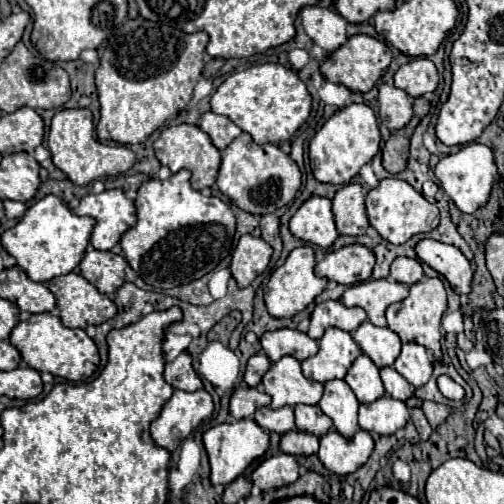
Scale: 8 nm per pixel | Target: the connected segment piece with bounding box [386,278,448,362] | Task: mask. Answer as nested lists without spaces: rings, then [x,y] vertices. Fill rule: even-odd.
[[[424,278],[418,284],[410,286],[410,294],[406,300],[392,304],[386,310],[386,320],[388,328],[400,336],[402,342],[416,342],[428,348],[434,356],[436,362],[442,362],[442,352],[440,352],[440,318],[446,310],[446,290],[440,278]]]

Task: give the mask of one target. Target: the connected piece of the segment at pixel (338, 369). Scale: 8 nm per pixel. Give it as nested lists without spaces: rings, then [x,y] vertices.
[[[330,328],[318,340],[318,354],[302,362],[302,374],[314,382],[330,382],[336,378],[344,378],[350,364],[362,354],[352,336],[344,330]]]

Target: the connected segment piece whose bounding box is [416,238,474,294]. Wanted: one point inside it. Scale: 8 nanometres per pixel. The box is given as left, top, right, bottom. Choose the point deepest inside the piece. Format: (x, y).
(445, 259)

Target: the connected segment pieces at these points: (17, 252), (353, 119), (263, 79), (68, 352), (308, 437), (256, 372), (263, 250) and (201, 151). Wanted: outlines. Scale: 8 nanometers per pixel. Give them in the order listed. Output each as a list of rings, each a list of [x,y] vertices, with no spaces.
[[[50,194],[32,204],[22,220],[2,234],[2,246],[10,256],[16,258],[18,266],[30,276],[30,280],[48,282],[56,276],[72,272],[80,264],[90,242],[92,228],[94,218],[76,216],[58,196]]]
[[[350,104],[338,110],[310,140],[310,166],[314,178],[326,184],[348,184],[364,164],[368,164],[380,150],[380,130],[376,114],[366,104]]]
[[[258,64],[230,74],[214,92],[210,104],[212,112],[228,116],[238,128],[248,132],[256,144],[280,144],[308,120],[312,96],[296,70],[282,64]]]
[[[48,312],[32,314],[26,322],[16,324],[16,328],[10,334],[10,342],[20,350],[22,360],[30,368],[38,372],[50,372],[54,376],[72,382],[90,378],[100,364],[100,356],[94,340],[80,328],[66,328],[56,314],[48,314]]]
[[[292,430],[282,436],[280,450],[290,456],[310,456],[318,452],[318,438],[312,434]]]
[[[254,354],[250,360],[248,360],[248,366],[246,366],[246,372],[244,372],[244,382],[250,386],[250,388],[256,388],[262,380],[262,376],[266,374],[266,368],[270,368],[270,360],[264,356],[264,354]]]
[[[250,234],[242,236],[230,264],[232,276],[238,282],[238,286],[240,288],[250,286],[252,280],[266,270],[270,256],[272,256],[272,248],[262,238]]]
[[[178,124],[178,126],[168,126],[160,132],[160,138],[154,142],[154,152],[160,164],[168,166],[172,172],[178,172],[182,168],[192,172],[192,188],[202,190],[206,186],[214,186],[216,174],[220,168],[220,150],[212,144],[210,136],[202,132],[194,124]]]

